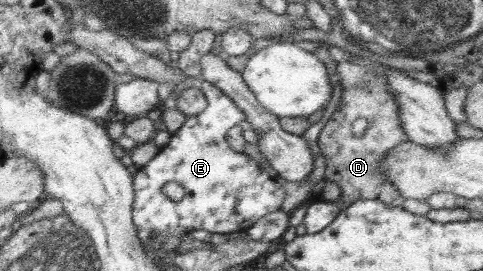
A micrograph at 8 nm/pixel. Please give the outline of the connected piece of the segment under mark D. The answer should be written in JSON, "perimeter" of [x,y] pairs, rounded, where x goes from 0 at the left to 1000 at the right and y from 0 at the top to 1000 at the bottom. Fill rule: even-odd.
{"perimeter":[[[718,225],[700,232],[698,273],[708,314],[702,387],[658,509],[660,550],[673,572],[673,664],[698,675],[706,697],[706,723],[694,749],[708,779],[743,734],[776,734],[797,760],[830,760],[839,734],[822,690],[797,661],[797,638],[785,638],[789,590],[797,590],[801,561],[847,517],[830,469],[822,373],[805,336],[805,306],[758,251]],[[743,439],[756,446],[760,469],[749,498],[735,498],[731,454]]]}

